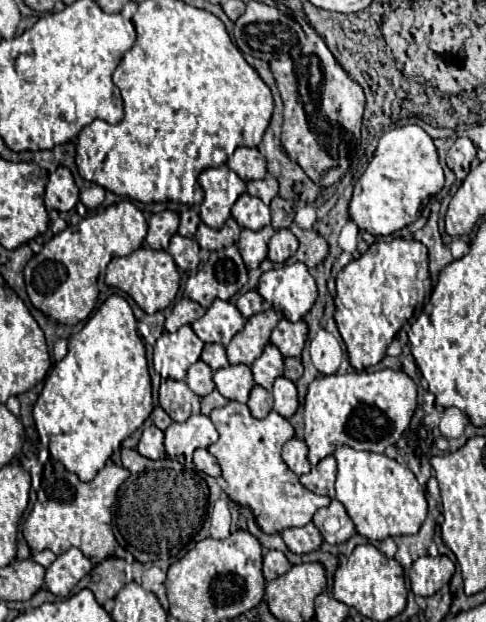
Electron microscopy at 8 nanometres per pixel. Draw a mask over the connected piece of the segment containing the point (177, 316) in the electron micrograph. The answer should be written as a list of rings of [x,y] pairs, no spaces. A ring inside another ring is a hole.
[[[183,297],[181,301],[175,303],[171,315],[165,319],[165,329],[169,333],[173,333],[173,331],[177,331],[183,325],[191,325],[193,321],[197,321],[203,315],[205,315],[205,309],[199,303],[191,301],[189,297]]]

